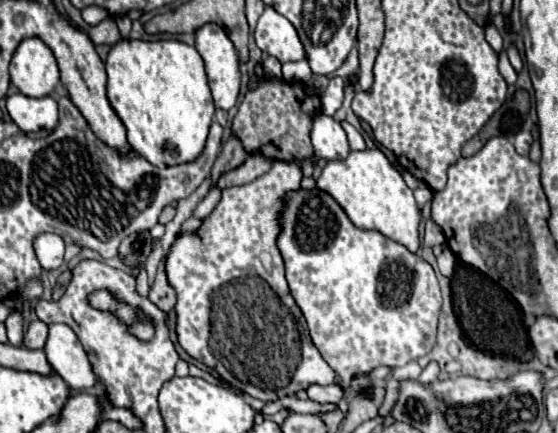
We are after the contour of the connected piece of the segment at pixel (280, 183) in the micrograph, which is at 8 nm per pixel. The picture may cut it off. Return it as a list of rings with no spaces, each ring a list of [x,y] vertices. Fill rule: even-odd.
[[[275,161],[268,172],[254,179],[252,183],[222,189],[220,203],[202,221],[200,229],[194,233],[180,235],[172,243],[164,263],[168,283],[178,293],[176,335],[182,349],[196,361],[216,371],[230,385],[266,403],[282,399],[286,395],[296,395],[300,389],[308,389],[308,385],[330,385],[336,378],[334,370],[322,359],[322,355],[310,341],[304,317],[301,316],[298,321],[292,315],[296,303],[290,297],[290,289],[284,277],[284,259],[276,245],[276,237],[280,235],[280,213],[288,203],[286,193],[300,189],[302,178],[303,173],[297,163]],[[210,293],[212,293],[212,333],[210,333]]]

